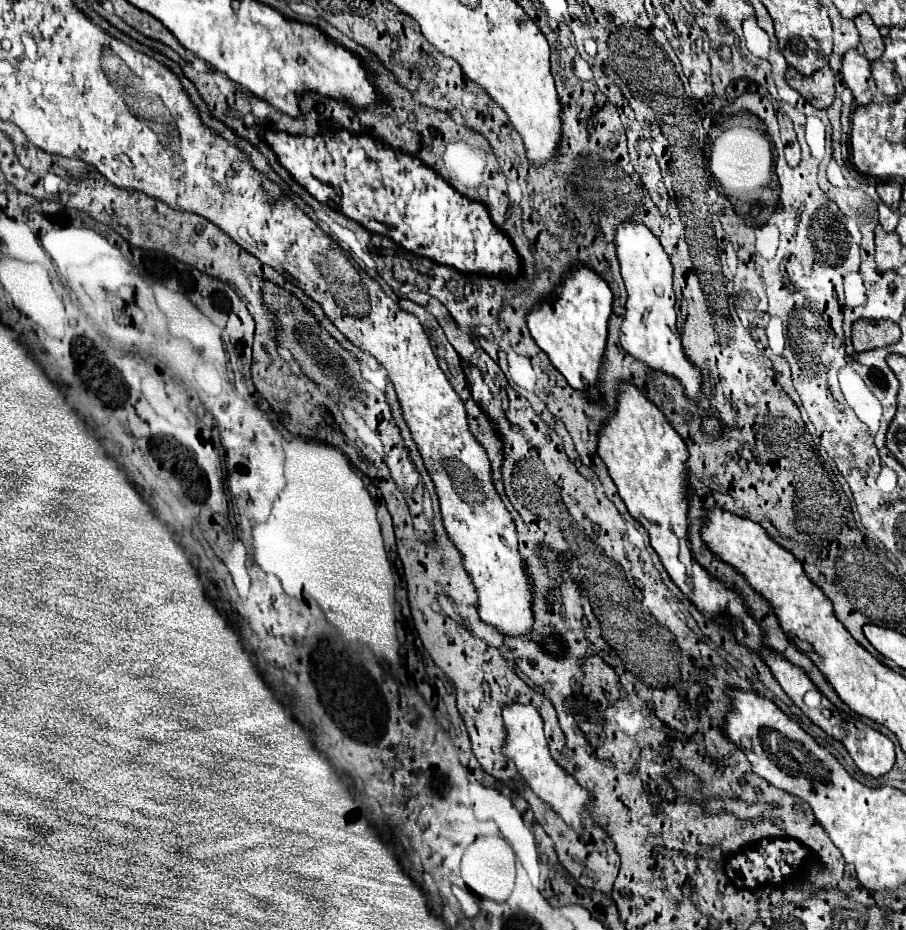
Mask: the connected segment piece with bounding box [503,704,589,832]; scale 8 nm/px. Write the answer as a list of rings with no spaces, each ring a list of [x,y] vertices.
[[[511,704],[503,710],[503,720],[507,728],[507,744],[503,748],[505,756],[511,758],[519,770],[519,774],[529,782],[531,790],[547,802],[563,820],[567,826],[571,826],[575,832],[581,832],[583,828],[583,814],[585,806],[589,802],[589,792],[581,788],[577,782],[573,782],[573,776],[567,774],[549,754],[547,740],[543,734],[543,718],[531,704]]]

